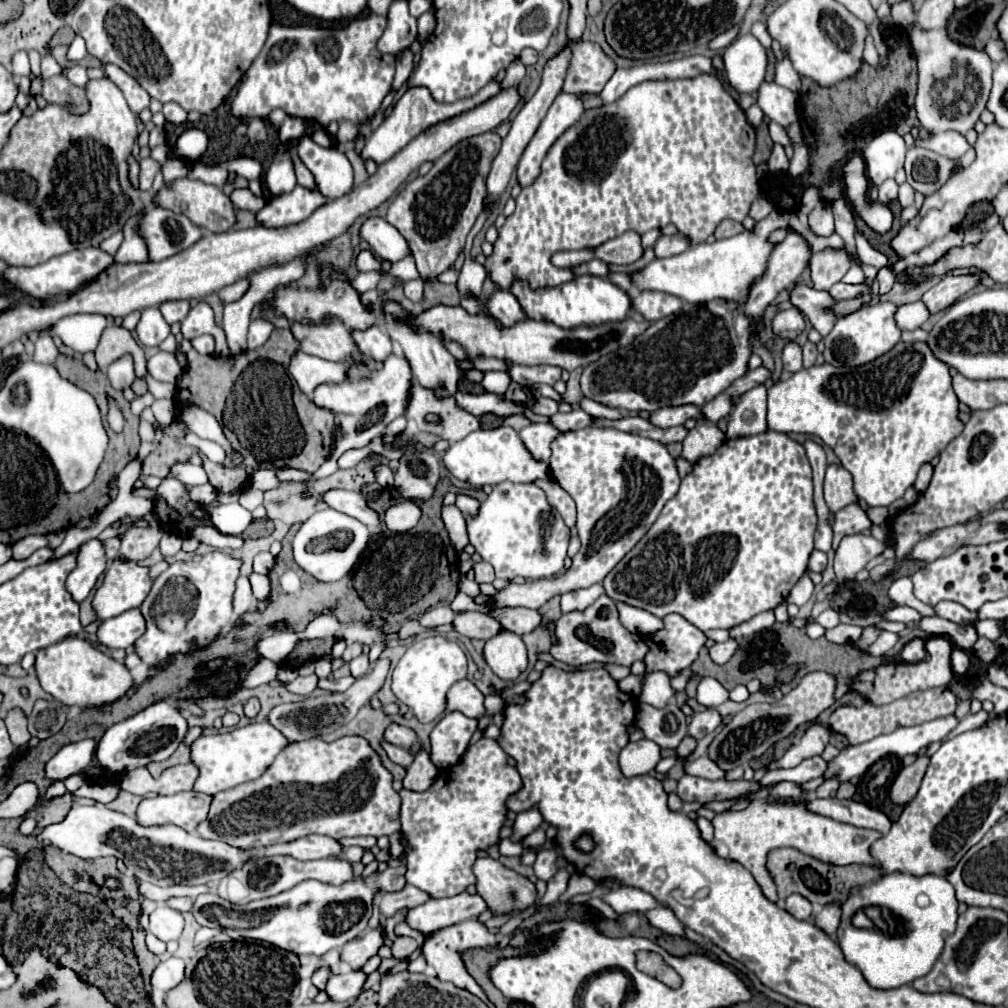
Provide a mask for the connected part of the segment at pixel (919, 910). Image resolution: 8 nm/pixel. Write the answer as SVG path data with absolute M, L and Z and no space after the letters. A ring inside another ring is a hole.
M886 874L880 880L876 880L868 886L862 886L858 892L850 894L850 898L844 902L842 924L838 928L838 944L840 944L846 960L864 974L864 978L868 980L870 986L884 988L884 990L898 988L898 986L914 982L916 978L920 978L932 970L934 962L938 960L938 956L944 948L944 938L948 934L952 934L952 930L956 930L956 918L958 918L958 900L954 896L952 884L946 878L934 876L934 874L926 874L920 878L916 878L912 874ZM918 894L926 894L930 902L926 906L918 906L918 902L916 902ZM872 906L882 914L882 918L878 918L880 922L876 920L872 928L854 926L852 924L854 914L860 908L872 908Z

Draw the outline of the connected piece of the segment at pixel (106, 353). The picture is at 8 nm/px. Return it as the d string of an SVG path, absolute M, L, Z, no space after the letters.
M108 326L100 338L100 344L94 350L96 364L100 370L106 370L108 364L112 364L116 358L122 354L132 354L134 356L134 366L136 366L136 376L144 378L146 374L146 358L142 348L136 344L132 334L124 330L122 326Z

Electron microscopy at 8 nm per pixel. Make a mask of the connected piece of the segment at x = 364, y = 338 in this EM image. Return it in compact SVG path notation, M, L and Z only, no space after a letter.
M370 326L368 330L352 330L352 340L356 342L358 350L374 360L384 362L388 354L392 354L392 342L388 334L380 326Z

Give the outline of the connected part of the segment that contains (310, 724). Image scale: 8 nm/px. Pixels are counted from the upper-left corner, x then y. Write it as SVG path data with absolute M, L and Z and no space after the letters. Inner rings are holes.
M380 658L376 662L376 666L370 670L370 674L358 678L346 692L340 694L322 694L322 696L310 696L302 702L286 702L286 704L278 704L268 712L268 722L280 730L288 742L300 742L300 740L310 740L314 736L324 736L330 732L336 732L342 724L350 722L356 712L368 704L368 700L378 692L378 688L382 686L384 678L388 676L390 670L390 660Z

